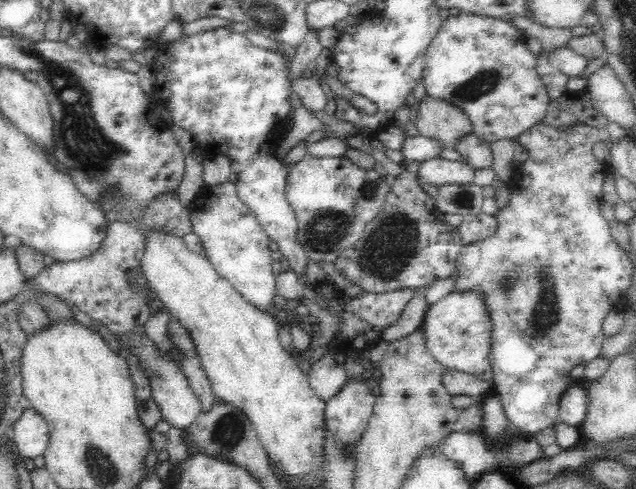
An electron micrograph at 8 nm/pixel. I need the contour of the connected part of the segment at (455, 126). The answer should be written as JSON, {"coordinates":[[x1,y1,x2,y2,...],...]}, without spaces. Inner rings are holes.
{"coordinates":[[431,96,423,97,417,105,415,123,419,134,441,141,444,149,455,149,459,139,472,133,471,120,461,108]]}

